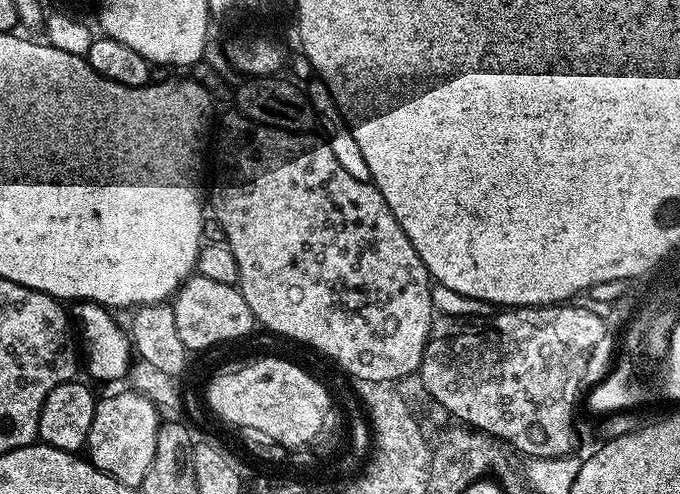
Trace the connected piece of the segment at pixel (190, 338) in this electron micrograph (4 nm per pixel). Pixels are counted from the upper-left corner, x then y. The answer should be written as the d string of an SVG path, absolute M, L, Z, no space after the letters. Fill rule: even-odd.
M195 274L181 284L170 304L173 308L178 335L189 353L204 352L215 344L224 344L227 340L240 340L251 328L254 328L252 311L246 306L239 287L213 282L211 278L202 278Z

